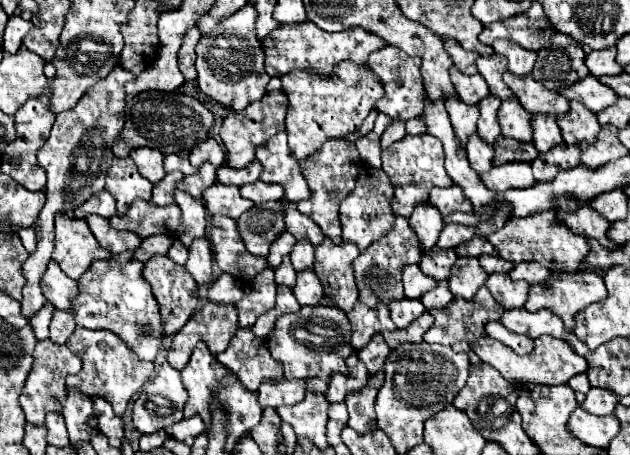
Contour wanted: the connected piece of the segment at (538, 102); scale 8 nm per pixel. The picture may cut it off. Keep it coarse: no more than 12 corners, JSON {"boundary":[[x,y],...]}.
{"boundary":[[506,70],[504,82],[532,114],[568,112],[568,100],[530,74]]}

